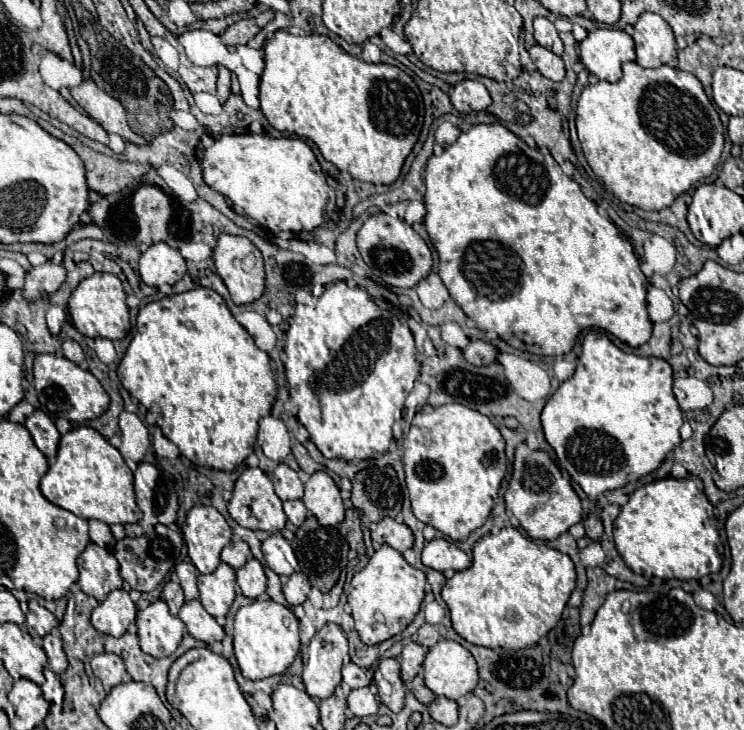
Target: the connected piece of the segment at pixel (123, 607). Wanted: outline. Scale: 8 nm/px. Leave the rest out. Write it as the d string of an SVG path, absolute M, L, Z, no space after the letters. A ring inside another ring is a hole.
M116 589L92 611L92 625L100 633L120 637L136 617L136 605L126 589Z

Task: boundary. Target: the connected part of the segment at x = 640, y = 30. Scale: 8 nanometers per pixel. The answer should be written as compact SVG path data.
M644 13L634 25L636 63L642 67L662 67L676 63L676 41L670 25L656 13Z

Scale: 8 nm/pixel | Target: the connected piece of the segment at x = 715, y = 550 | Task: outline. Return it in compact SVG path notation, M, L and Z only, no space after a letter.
M688 475L682 479L666 477L666 479L658 479L654 483L642 485L630 495L628 503L620 509L620 515L614 521L614 541L616 541L618 553L622 555L622 559L634 573L644 575L646 579L650 579L650 577L680 579L680 581L698 579L702 573L712 571L718 565L718 557L722 555L720 535L714 529L716 517L714 517L712 509L714 509L714 505L708 503L702 483L694 475Z

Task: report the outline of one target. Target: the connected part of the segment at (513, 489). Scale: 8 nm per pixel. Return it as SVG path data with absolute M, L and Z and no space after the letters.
M520 445L516 449L514 473L508 491L504 495L504 501L506 509L520 521L522 529L532 539L542 539L542 541L560 537L564 531L570 529L570 525L580 523L584 517L582 501L570 487L570 483L562 477L558 465L554 465L544 451L530 451L526 445Z

